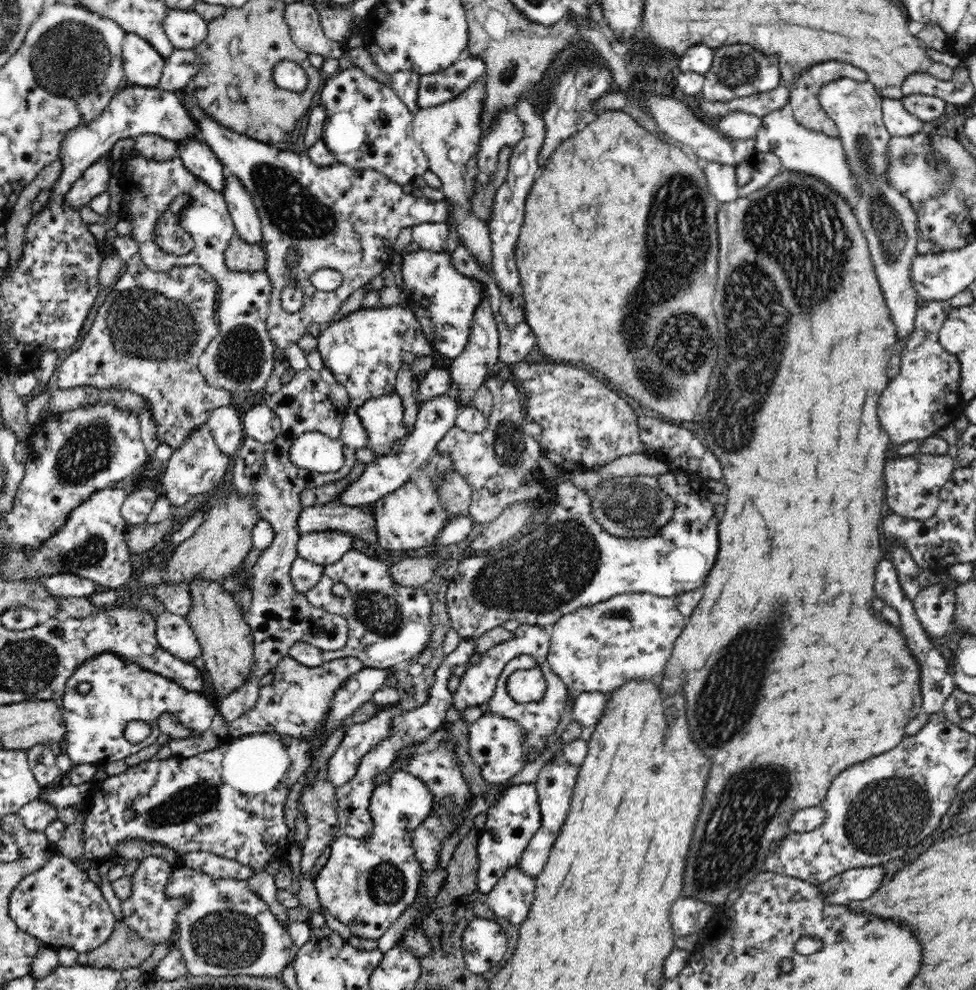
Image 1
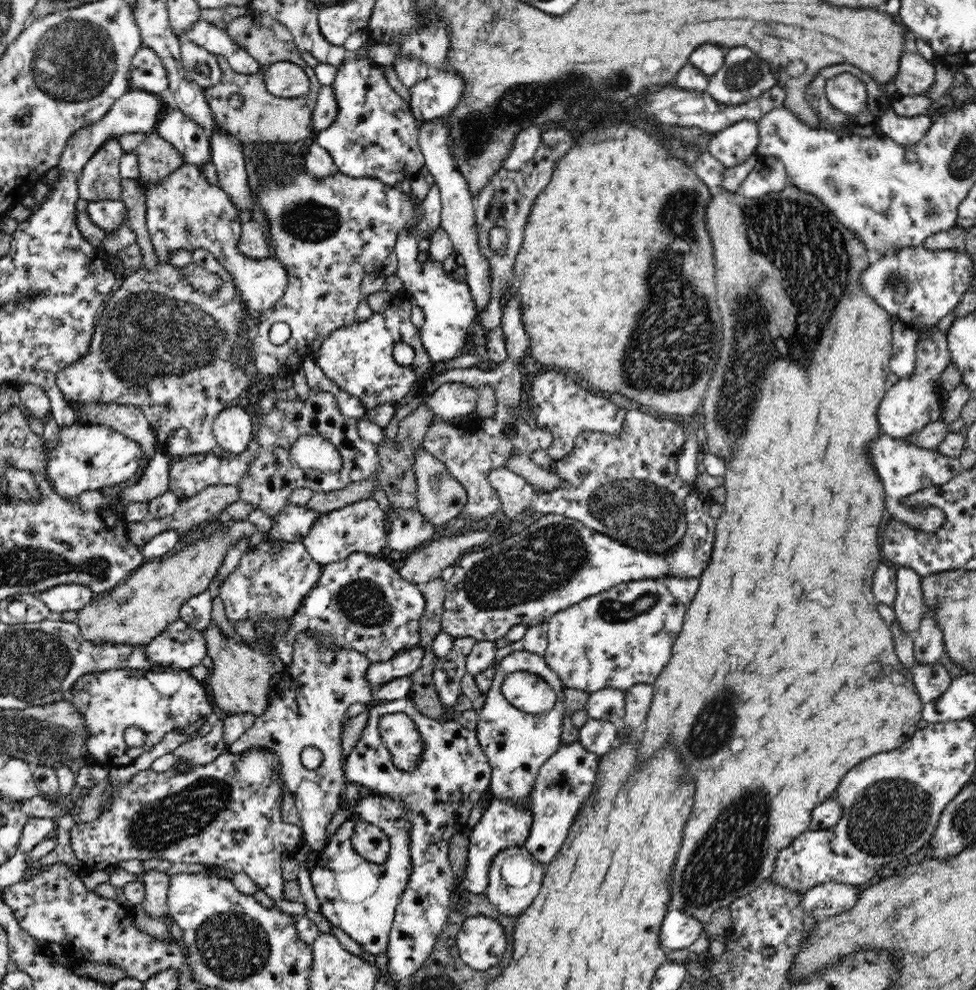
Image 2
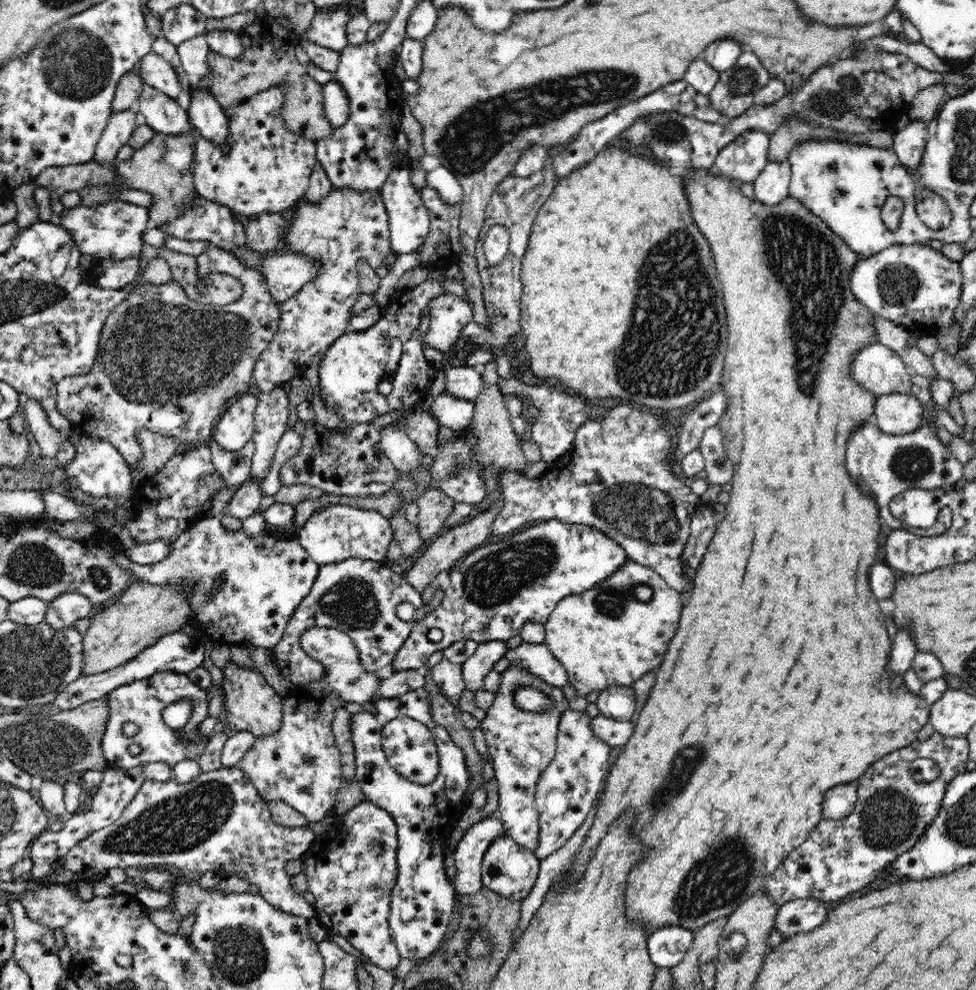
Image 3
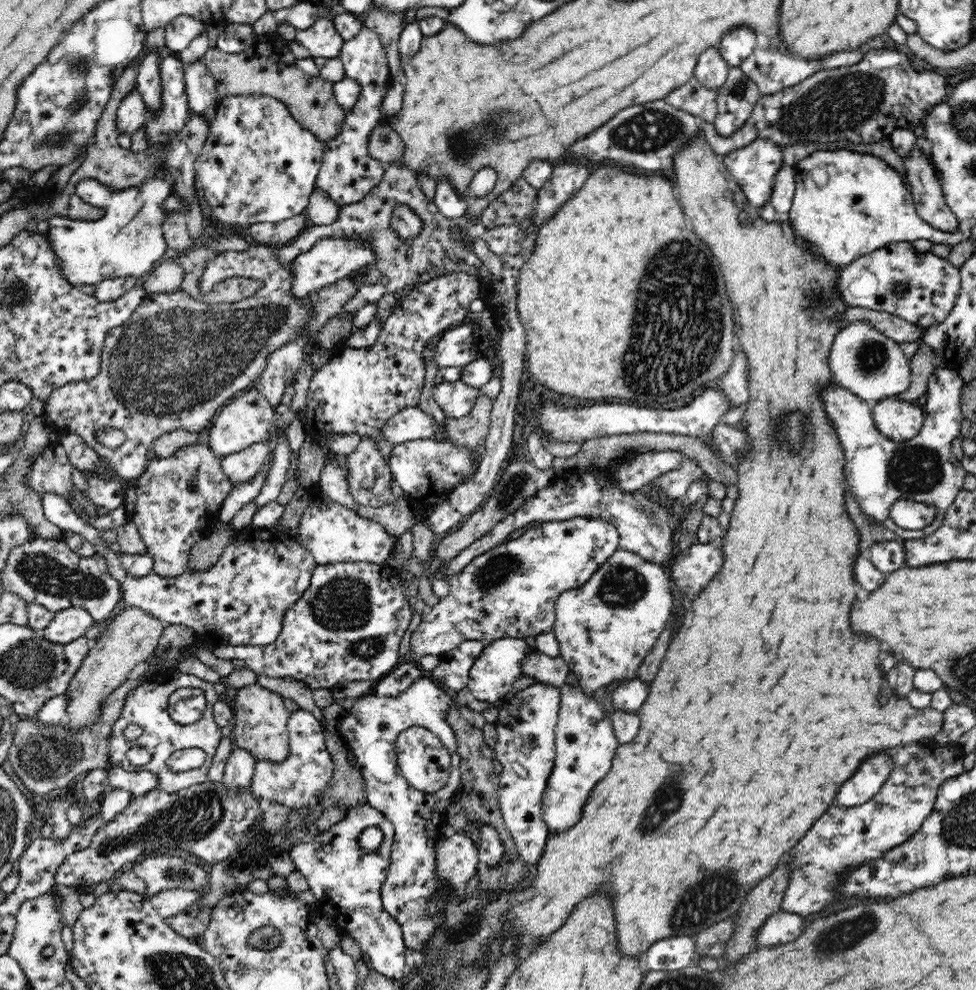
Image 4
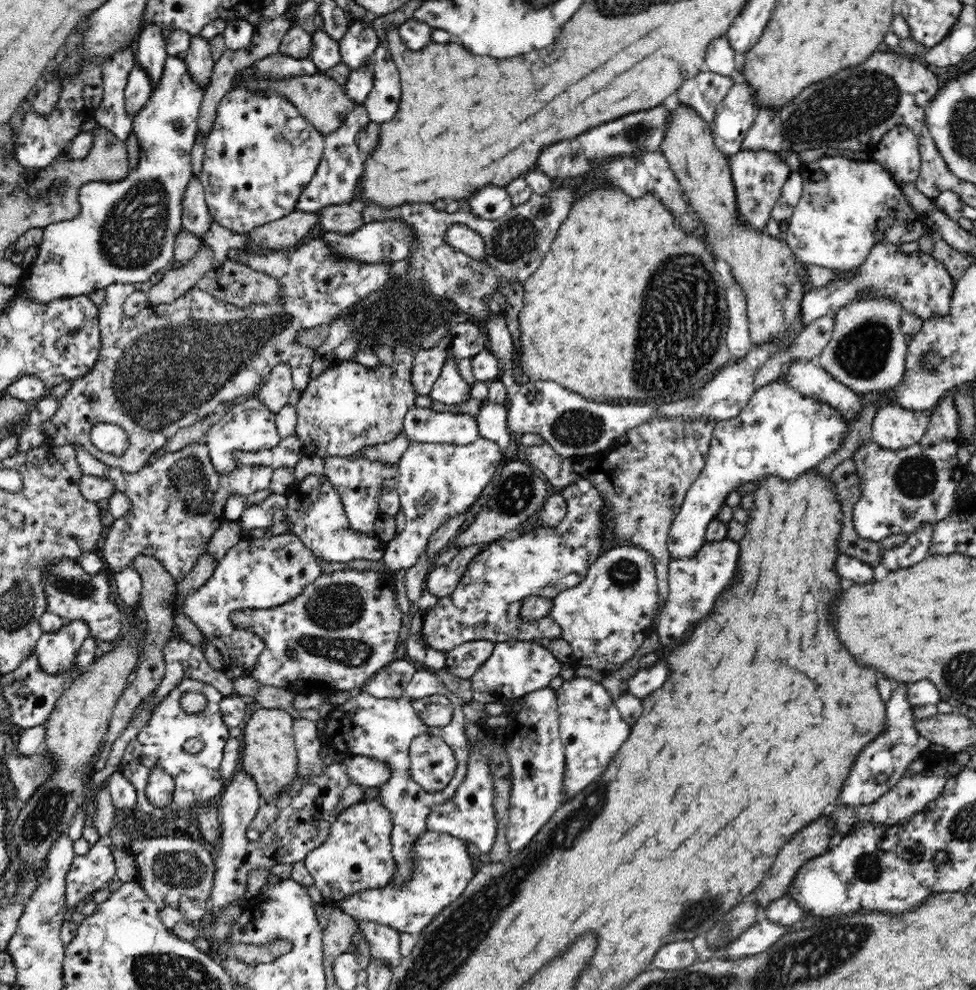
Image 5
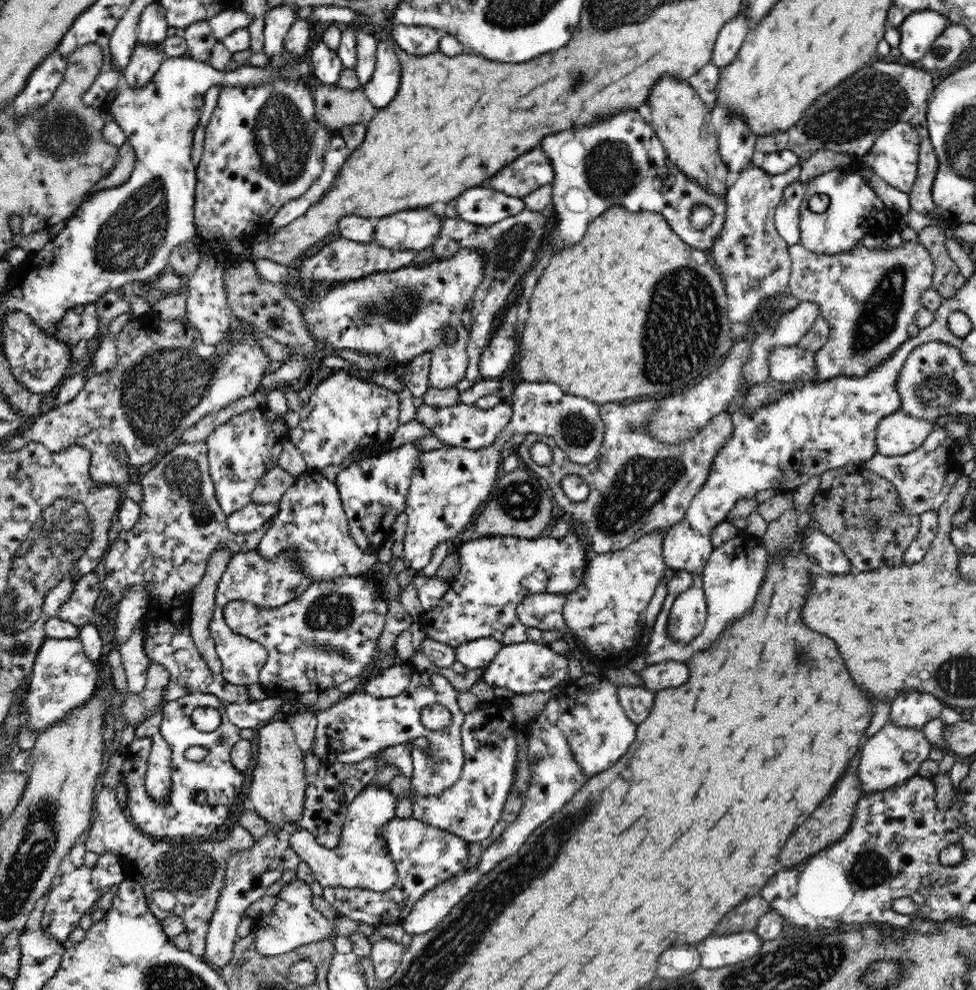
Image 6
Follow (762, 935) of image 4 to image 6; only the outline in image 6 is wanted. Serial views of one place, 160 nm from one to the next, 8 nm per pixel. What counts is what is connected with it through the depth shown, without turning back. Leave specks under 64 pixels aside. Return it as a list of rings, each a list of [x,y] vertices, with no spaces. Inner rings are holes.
[[[752,932],[706,937],[696,944],[701,956],[701,967],[708,970],[724,968],[752,958],[762,946],[762,940]]]

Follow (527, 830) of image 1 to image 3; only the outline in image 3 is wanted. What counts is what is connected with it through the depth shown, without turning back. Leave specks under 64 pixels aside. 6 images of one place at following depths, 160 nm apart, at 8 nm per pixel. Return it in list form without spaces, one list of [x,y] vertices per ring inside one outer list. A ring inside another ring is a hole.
[[[491,815],[473,824],[457,842],[453,857],[456,861],[455,890],[459,895],[474,894],[484,887],[482,864],[490,843],[505,834],[498,815]]]

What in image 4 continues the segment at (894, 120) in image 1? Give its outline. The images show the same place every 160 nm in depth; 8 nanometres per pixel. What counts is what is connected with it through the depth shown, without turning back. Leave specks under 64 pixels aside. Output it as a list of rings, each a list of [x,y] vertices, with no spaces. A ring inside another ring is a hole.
[[[915,145],[903,162],[910,186],[909,192],[920,218],[937,231],[956,232],[958,219],[947,205],[942,185],[925,154]]]

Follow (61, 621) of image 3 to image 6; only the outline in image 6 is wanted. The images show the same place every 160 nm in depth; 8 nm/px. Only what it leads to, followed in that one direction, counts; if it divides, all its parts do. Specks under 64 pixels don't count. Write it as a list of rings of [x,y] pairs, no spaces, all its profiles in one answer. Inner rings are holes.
[[[46,638],[36,656],[31,672],[29,689],[23,698],[26,720],[20,725],[36,731],[36,735],[45,732],[74,710],[84,706],[96,692],[100,682],[98,662],[91,661],[84,652],[79,638]]]

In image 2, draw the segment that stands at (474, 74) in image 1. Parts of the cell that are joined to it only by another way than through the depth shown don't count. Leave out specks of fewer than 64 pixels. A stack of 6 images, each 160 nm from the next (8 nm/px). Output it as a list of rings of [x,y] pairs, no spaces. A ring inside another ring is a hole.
[[[444,69],[409,89],[408,103],[415,119],[432,120],[446,116],[458,104],[460,92],[464,92],[464,79],[461,74]]]

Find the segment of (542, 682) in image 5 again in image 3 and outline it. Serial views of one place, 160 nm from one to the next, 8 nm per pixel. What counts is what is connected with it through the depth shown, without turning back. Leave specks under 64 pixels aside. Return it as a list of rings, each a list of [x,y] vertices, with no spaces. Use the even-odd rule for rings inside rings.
[[[493,640],[479,643],[476,652],[463,664],[465,688],[473,693],[485,690],[484,678],[493,669],[496,662],[500,662],[506,656],[509,649],[506,641]]]

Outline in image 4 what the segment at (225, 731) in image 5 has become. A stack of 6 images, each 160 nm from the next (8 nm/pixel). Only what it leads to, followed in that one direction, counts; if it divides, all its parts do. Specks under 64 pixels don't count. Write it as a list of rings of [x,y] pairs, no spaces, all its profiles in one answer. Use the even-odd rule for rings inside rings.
[[[172,668],[166,669],[160,673],[152,674],[142,684],[138,684],[124,702],[124,708],[120,712],[120,719],[113,725],[111,740],[109,743],[109,760],[111,766],[119,767],[128,772],[137,770],[132,766],[126,757],[126,753],[133,746],[143,747],[152,753],[152,759],[148,764],[141,768],[144,771],[150,771],[157,774],[159,778],[158,791],[166,791],[170,794],[179,792],[181,789],[194,787],[198,784],[206,783],[208,778],[208,770],[211,768],[212,760],[216,755],[216,750],[219,748],[222,738],[222,728],[218,726],[212,713],[212,707],[216,704],[221,697],[221,690],[212,683],[204,681],[197,676],[191,674],[184,674],[173,670]],[[178,688],[200,688],[206,695],[206,710],[204,716],[198,722],[188,725],[180,725],[174,722],[172,717],[168,714],[168,698]],[[135,724],[141,726],[144,733],[135,742],[129,743],[124,737],[124,730],[126,726]],[[189,748],[199,748],[206,753],[206,761],[203,766],[196,770],[188,770],[181,773],[175,773],[168,768],[166,761],[170,758],[172,753],[177,750],[184,750]]]

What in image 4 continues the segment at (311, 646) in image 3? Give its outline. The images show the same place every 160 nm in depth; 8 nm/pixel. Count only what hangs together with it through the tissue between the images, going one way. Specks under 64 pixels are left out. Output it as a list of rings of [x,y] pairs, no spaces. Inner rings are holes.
[[[303,708],[290,713],[287,731],[289,732],[290,755],[284,763],[261,761],[255,765],[251,792],[258,799],[268,799],[289,809],[300,807],[314,808],[322,797],[332,778],[334,762],[325,742],[325,725],[316,719],[312,712]]]

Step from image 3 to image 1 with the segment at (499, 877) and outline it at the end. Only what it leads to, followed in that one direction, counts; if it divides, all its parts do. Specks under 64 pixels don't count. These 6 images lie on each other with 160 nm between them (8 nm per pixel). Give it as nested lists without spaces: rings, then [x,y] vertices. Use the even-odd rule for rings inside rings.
[[[518,865],[512,866],[498,879],[492,891],[487,892],[487,903],[498,916],[510,924],[519,925],[527,919],[535,898],[535,890],[536,879],[526,875]]]

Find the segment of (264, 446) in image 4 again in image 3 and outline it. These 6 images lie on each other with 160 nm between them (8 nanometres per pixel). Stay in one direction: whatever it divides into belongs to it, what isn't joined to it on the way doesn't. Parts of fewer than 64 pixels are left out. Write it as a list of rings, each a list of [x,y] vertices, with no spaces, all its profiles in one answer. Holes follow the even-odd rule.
[[[214,246],[198,256],[198,266],[202,276],[208,272],[224,272],[236,278],[243,285],[244,293],[233,304],[210,305],[188,298],[174,285],[174,280],[162,285],[146,282],[138,284],[107,319],[100,336],[96,360],[88,375],[70,376],[56,385],[57,409],[68,419],[74,434],[87,434],[112,444],[124,457],[133,474],[136,474],[138,462],[142,458],[136,432],[147,428],[164,436],[176,437],[181,448],[186,444],[208,445],[211,459],[222,475],[225,486],[239,487],[251,477],[255,442],[246,443],[240,451],[226,451],[213,439],[213,428],[218,420],[216,418],[220,418],[220,412],[225,412],[228,400],[248,392],[254,366],[279,329],[281,310],[272,299],[263,274],[247,268],[233,254]]]

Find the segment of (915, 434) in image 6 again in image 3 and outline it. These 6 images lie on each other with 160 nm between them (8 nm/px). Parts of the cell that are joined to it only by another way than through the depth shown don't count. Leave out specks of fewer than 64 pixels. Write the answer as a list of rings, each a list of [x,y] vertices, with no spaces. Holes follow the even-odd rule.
[[[892,393],[876,399],[873,421],[889,435],[907,435],[922,427],[926,420],[924,405],[910,393]]]

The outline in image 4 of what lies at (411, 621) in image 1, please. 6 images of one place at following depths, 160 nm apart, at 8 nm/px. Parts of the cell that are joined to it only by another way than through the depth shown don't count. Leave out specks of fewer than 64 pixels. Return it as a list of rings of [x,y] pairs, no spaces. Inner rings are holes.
[[[352,561],[317,565],[306,592],[284,613],[279,637],[266,646],[212,648],[218,658],[237,659],[255,674],[289,678],[316,690],[355,680],[373,683],[400,663],[398,650],[415,610],[410,609],[394,568]]]

